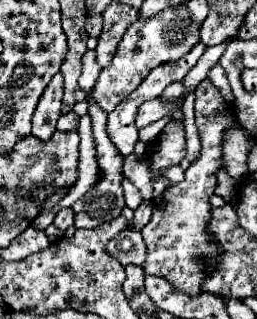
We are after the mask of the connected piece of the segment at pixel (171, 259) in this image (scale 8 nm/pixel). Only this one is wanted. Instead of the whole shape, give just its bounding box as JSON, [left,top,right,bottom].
[140,79,234,297]

